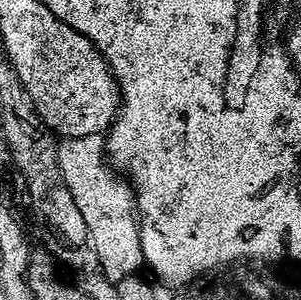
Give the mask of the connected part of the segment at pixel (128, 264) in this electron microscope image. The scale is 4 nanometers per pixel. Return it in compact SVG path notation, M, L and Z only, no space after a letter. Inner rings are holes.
M105 135L62 138L57 144L57 156L63 181L67 181L67 189L71 189L71 197L75 197L75 205L79 205L79 213L83 213L83 221L87 221L89 240L93 242L93 248L99 257L102 273L114 281L138 274L142 270L145 258L141 248L139 220L135 214L135 196L128 179L114 170L106 156Z

